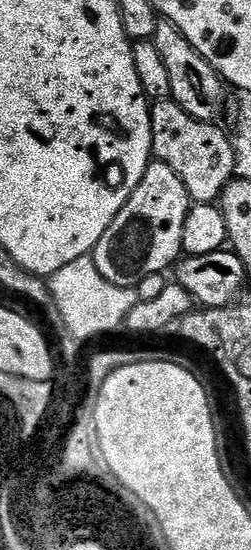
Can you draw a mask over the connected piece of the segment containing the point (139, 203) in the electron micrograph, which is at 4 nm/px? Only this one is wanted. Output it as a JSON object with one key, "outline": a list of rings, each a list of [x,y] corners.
{"outline":[[[151,161],[134,192],[126,200],[126,204],[114,216],[110,228],[102,232],[102,240],[98,240],[91,257],[110,280],[110,284],[139,287],[139,282],[160,274],[164,269],[175,267],[184,250],[184,229],[190,209],[190,199],[186,192],[186,184],[165,162]]]}

